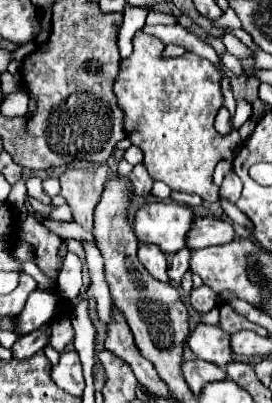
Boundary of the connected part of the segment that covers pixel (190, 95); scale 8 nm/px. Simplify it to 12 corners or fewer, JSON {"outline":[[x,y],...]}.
{"outline":[[137,31],[113,91],[153,179],[219,199],[221,73]]}

